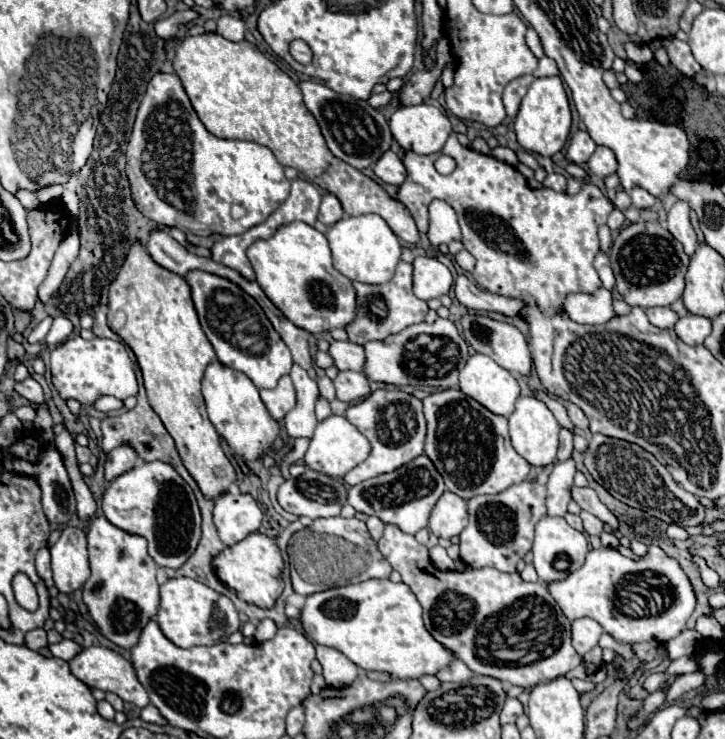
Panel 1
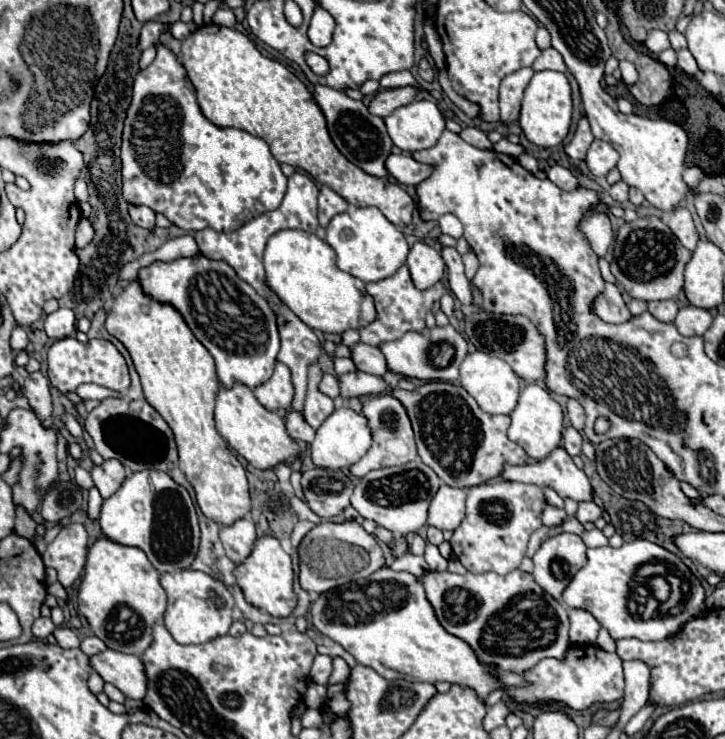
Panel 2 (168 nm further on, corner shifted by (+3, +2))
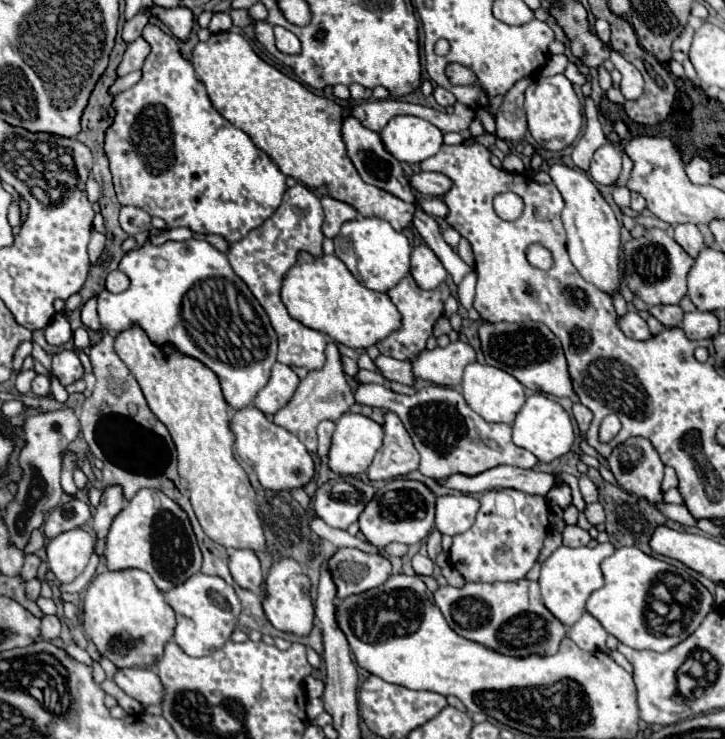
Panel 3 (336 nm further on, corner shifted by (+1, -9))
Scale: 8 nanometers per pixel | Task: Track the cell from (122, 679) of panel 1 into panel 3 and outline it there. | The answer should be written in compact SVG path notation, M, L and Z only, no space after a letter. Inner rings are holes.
M119 668L113 682L131 698L141 704L159 704L163 698L163 686L159 676L149 668Z

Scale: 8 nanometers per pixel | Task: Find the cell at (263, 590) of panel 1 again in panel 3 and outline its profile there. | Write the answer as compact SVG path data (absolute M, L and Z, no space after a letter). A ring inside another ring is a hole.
M283 558L283 560L273 562L265 578L265 592L267 596L263 598L263 610L265 610L267 620L277 630L291 632L297 636L307 636L311 632L313 622L315 622L315 612L309 598L309 578L307 574L303 574L303 568L295 560Z

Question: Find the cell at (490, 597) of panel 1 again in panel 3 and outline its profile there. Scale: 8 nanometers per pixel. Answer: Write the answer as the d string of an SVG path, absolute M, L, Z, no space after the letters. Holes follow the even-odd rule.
M531 580L519 582L493 582L493 584L465 584L461 588L439 586L433 592L433 600L445 616L447 624L463 638L483 644L503 656L527 658L533 654L553 656L567 628L545 608L539 594L539 584Z

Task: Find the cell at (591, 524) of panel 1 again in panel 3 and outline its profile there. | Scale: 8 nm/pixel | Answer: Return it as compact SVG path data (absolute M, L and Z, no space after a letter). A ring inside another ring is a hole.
M599 502L587 504L587 508L583 510L583 514L585 514L585 518L589 520L589 524L593 524L593 526L605 522L605 512L603 512L603 506L601 506Z

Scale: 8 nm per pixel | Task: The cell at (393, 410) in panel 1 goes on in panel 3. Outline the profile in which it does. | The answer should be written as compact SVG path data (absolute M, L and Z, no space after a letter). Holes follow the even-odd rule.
M395 412L383 414L383 432L383 446L377 450L371 466L367 468L367 478L393 480L417 470L419 452Z

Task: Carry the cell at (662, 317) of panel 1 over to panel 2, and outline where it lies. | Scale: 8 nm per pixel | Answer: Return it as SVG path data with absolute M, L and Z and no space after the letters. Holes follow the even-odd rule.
M667 299L667 301L649 301L647 303L647 309L653 317L657 317L659 321L665 321L665 323L671 323L679 311L677 303L673 299Z

